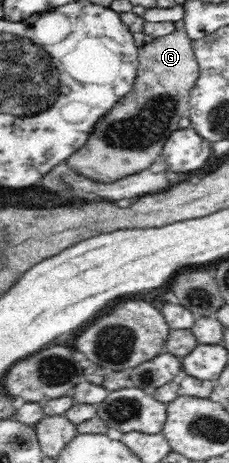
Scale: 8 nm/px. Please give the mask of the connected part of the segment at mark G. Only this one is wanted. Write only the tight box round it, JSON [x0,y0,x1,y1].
[64,19,200,183]

